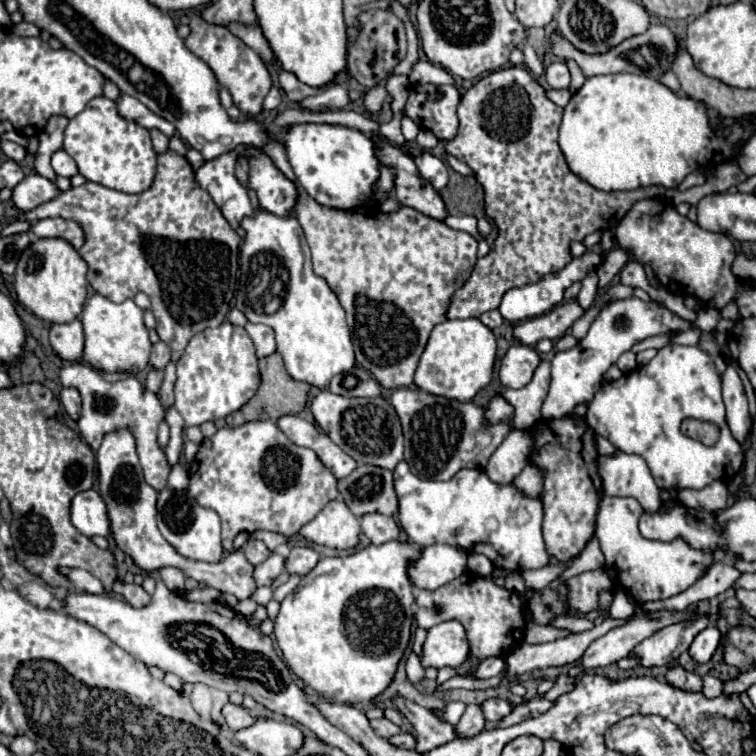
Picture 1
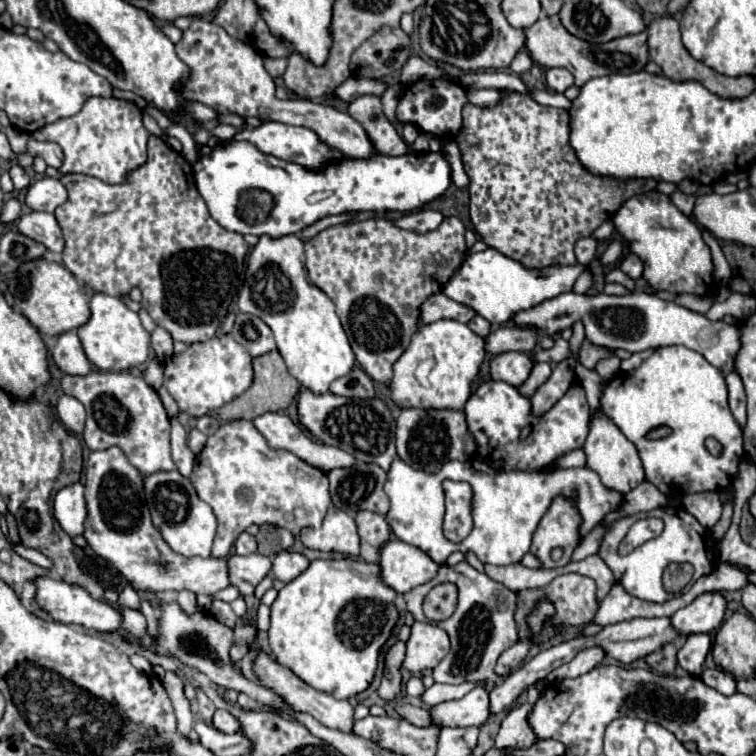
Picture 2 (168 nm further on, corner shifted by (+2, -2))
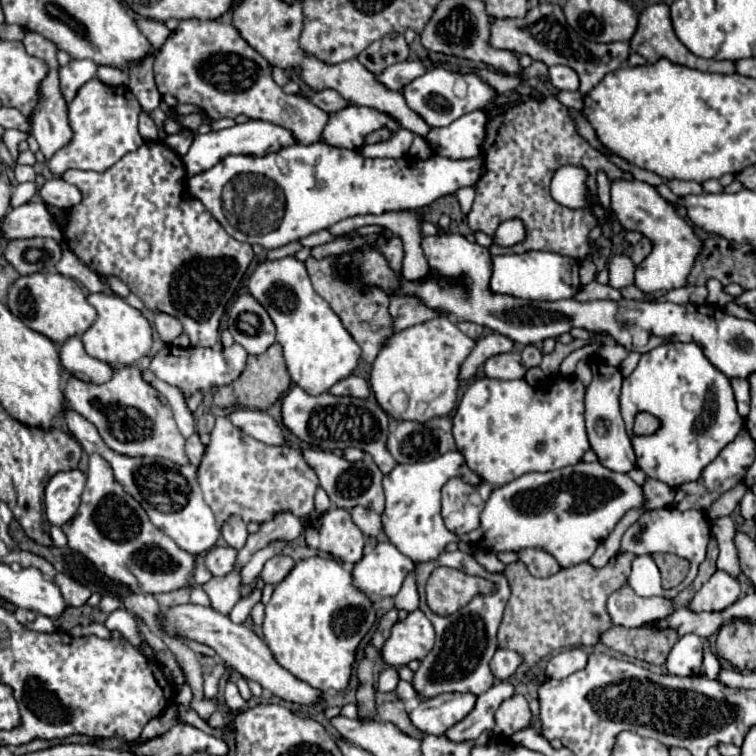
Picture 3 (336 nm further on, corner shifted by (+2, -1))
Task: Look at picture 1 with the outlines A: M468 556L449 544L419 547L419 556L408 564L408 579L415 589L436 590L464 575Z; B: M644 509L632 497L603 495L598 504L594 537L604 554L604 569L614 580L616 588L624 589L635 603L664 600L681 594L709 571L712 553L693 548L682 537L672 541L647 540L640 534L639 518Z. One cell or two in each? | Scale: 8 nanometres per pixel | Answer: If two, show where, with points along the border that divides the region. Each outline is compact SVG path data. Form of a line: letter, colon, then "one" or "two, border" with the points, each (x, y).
A: one
B: one

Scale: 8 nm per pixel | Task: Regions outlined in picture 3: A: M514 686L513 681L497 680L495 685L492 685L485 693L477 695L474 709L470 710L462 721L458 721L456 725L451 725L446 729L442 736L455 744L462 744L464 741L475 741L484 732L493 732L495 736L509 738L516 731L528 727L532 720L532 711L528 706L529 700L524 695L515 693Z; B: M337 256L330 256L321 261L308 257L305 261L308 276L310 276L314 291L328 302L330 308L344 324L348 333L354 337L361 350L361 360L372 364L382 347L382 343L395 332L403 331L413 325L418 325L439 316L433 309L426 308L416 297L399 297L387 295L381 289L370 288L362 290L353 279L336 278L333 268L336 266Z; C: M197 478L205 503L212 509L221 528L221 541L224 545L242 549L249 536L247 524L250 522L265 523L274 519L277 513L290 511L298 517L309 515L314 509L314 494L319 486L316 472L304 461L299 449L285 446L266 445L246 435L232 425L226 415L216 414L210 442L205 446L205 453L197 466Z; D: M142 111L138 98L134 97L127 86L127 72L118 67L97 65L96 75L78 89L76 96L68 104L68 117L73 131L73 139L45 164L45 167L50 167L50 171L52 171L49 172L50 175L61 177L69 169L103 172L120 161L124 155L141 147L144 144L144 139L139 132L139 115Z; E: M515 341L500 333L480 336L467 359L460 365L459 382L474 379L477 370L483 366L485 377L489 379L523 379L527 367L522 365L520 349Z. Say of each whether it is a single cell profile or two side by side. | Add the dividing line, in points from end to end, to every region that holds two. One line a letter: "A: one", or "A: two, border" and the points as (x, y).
A: two, border (514, 692), (497, 706), (494, 714), (493, 732)
B: two, border (391, 296), (386, 306), (386, 313), (390, 318), (390, 325), (394, 332)
C: two, border (247, 523), (237, 514), (232, 514), (219, 526)
D: two, border (94, 76), (106, 84), (114, 86), (124, 84), (126, 86)
E: two, border (516, 348), (490, 356), (483, 365)

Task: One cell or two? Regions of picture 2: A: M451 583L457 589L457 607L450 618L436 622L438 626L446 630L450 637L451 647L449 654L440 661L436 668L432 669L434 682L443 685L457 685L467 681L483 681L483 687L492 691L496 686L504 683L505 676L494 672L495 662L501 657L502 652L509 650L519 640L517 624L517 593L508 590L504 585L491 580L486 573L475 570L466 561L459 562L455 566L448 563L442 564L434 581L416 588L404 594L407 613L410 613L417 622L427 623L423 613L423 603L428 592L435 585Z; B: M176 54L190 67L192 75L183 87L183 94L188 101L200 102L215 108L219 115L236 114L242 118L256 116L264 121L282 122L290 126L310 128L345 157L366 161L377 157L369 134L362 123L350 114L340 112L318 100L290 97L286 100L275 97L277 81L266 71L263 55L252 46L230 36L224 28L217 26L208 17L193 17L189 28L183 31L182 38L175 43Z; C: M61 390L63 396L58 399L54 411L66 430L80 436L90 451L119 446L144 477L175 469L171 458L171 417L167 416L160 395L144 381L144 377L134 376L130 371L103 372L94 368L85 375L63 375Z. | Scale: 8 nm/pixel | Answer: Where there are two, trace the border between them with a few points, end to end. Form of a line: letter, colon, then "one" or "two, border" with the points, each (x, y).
A: one
B: one
C: two, border (63, 394), (72, 394), (85, 409), (86, 416), (81, 435)

